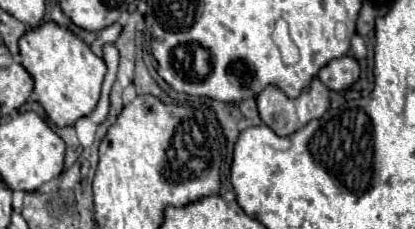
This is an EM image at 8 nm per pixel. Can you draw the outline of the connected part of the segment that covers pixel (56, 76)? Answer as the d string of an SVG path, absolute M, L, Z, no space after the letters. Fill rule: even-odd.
M42 22L40 26L30 28L26 34L22 34L18 44L22 56L20 64L34 78L34 92L38 94L38 102L44 106L48 118L56 126L70 126L94 110L100 98L106 64L80 36L56 22Z

